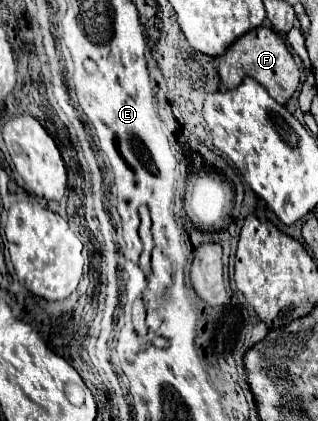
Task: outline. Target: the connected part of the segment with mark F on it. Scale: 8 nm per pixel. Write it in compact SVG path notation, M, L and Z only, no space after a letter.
M260 26L238 38L236 44L232 44L230 50L218 58L218 74L222 84L230 90L236 88L246 76L250 76L256 82L260 82L278 104L286 104L300 84L300 70L292 54L288 52L284 40L278 34L274 34L268 26Z

